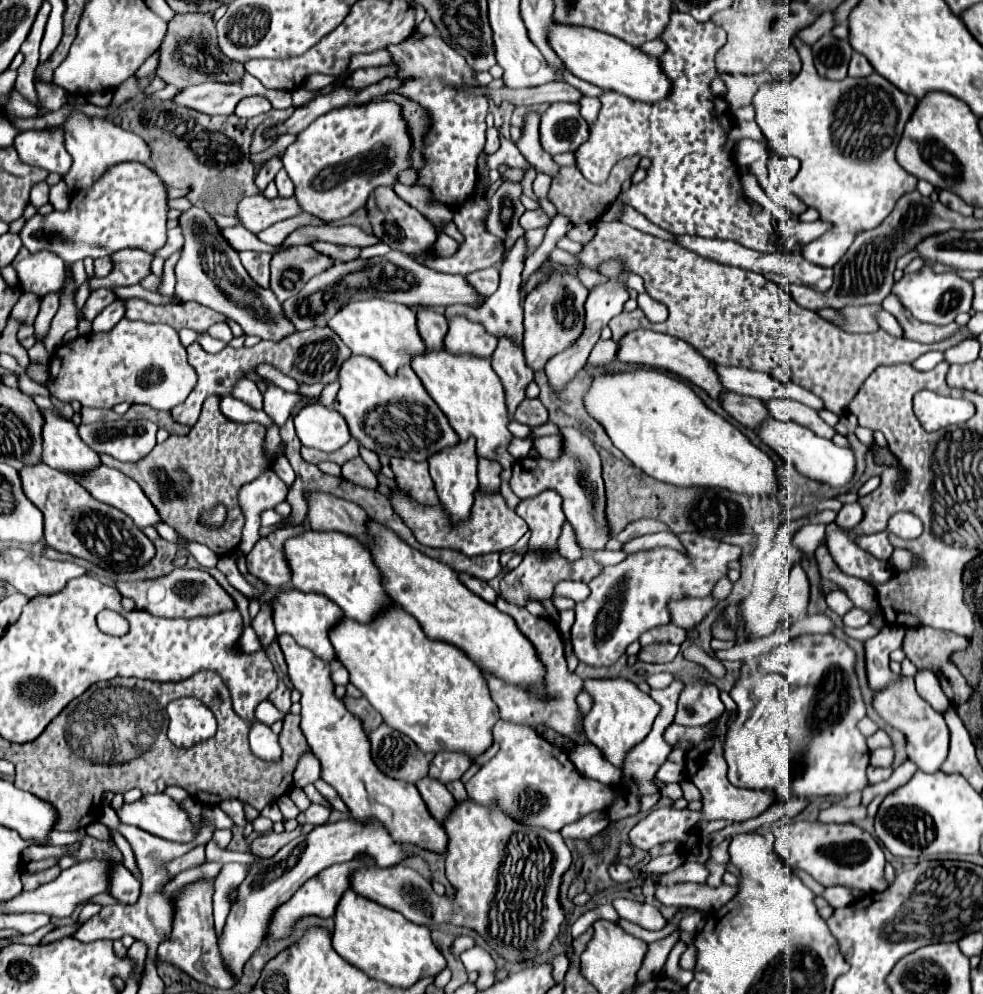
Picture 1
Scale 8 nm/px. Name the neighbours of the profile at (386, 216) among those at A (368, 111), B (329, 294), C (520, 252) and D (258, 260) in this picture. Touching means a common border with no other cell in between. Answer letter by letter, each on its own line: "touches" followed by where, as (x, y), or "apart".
A: touches (374, 190)
B: touches (408, 255)
C: apart
D: apart

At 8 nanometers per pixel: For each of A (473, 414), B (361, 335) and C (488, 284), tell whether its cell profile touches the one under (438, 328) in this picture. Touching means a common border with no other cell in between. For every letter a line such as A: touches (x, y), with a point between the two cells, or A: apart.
A: touches (435, 350)
B: touches (418, 330)
C: apart

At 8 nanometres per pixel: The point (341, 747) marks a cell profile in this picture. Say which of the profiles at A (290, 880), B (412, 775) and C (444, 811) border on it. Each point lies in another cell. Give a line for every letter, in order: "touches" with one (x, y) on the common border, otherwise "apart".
A: touches (380, 825)
B: touches (382, 771)
C: touches (426, 805)

